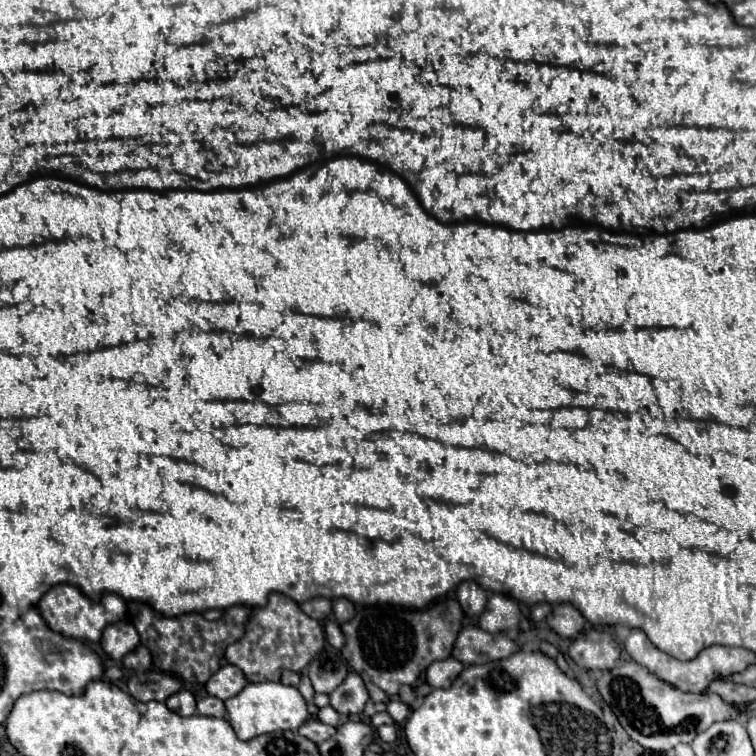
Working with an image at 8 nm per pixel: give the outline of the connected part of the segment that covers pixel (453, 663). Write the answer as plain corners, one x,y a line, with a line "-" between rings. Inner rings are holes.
448,657
448,659
442,659
442,661
436,661
428,667
426,671
426,681
432,685
432,687
450,687
456,679
456,675
460,675
460,671
464,669
464,665
454,659
454,657

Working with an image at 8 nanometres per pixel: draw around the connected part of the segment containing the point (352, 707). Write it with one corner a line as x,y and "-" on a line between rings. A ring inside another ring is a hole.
350,671
344,683
330,693
330,707
334,707
342,715
350,715
350,713
354,715
354,713
362,713
364,703
368,699
370,697
364,681
360,679
360,675
356,675
356,671

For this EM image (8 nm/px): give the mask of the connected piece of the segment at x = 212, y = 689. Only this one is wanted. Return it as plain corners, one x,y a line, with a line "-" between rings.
226,665
208,679
206,691
210,695
226,701
232,695
238,695
246,685
248,685
248,679
244,677
244,673
236,665

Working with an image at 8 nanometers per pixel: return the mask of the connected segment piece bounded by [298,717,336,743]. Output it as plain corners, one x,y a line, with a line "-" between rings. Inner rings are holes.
312,717
312,719
308,719
302,727
300,727
300,731
298,731
300,735
304,735
306,739
310,739
310,741
314,741
314,743
322,743
324,739
328,739
328,737
332,737
334,733
336,733
336,727
330,727
330,725
324,725
322,721
318,721
316,717

